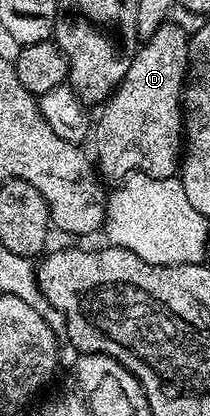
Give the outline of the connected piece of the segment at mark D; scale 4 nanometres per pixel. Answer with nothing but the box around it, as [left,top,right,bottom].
[97,23,189,182]

